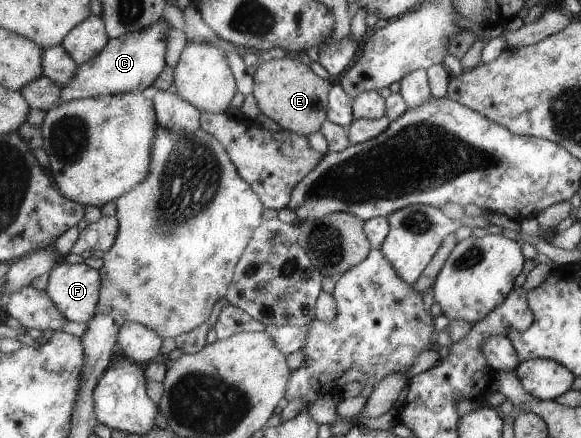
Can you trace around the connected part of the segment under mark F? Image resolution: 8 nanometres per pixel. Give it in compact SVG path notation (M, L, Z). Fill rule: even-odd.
M84 263L58 264L50 272L48 294L68 320L85 322L95 318L103 278L101 272Z

